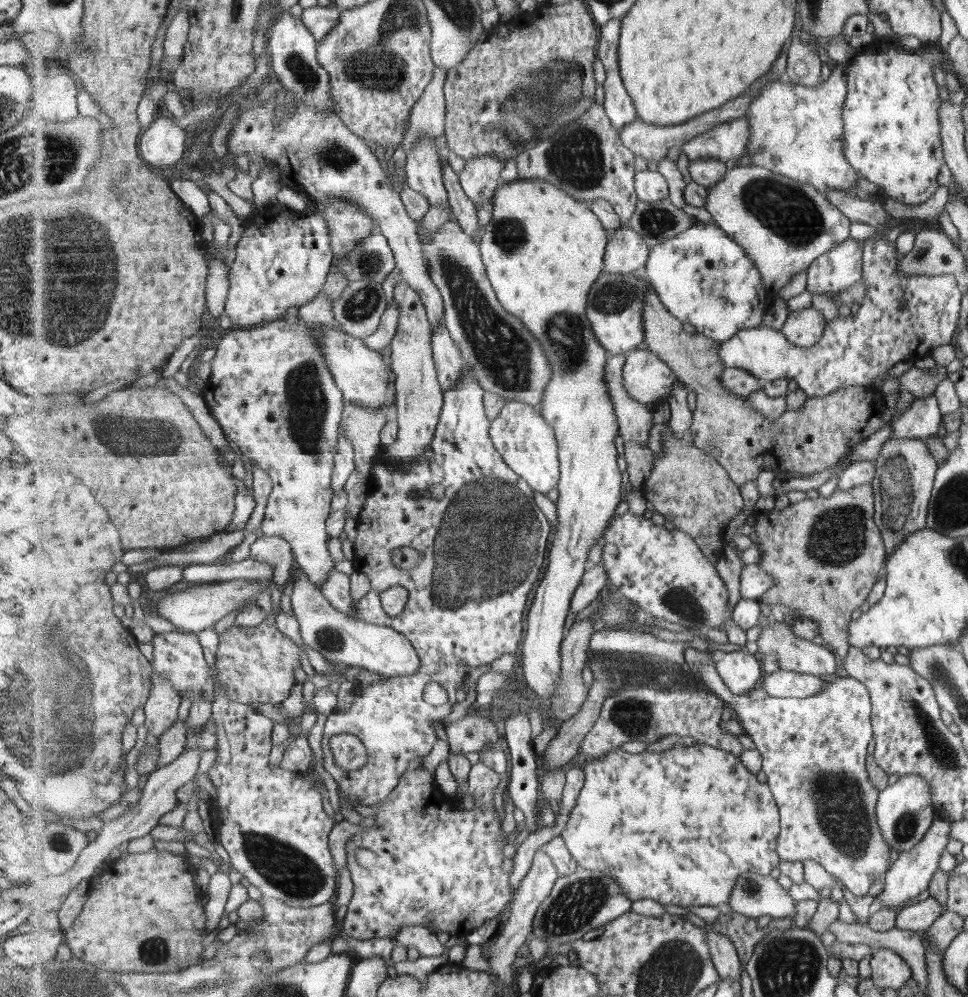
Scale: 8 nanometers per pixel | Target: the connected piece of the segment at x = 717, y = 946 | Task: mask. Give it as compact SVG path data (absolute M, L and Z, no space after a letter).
M707 924L704 928L708 932L708 941L720 978L741 980L745 964L741 962L736 946L729 937L715 932L713 924Z

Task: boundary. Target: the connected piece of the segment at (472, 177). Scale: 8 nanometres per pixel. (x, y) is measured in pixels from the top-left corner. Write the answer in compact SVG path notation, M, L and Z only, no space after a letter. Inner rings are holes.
M486 154L477 156L473 161L466 162L459 174L460 183L468 197L479 207L479 204L489 203L501 185L501 170L505 161Z

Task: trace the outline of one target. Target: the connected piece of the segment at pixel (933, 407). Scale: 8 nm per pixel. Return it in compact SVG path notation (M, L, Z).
M934 393L914 398L893 421L889 439L925 439L936 434L942 415Z

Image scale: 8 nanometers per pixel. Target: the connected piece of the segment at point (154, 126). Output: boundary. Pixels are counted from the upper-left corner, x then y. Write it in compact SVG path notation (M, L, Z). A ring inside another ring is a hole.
M159 116L141 136L138 148L145 162L173 166L183 158L188 144L185 128L177 126L174 119Z

